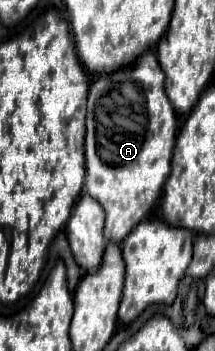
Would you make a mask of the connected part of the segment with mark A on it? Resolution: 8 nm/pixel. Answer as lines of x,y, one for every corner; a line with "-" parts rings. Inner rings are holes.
153,52
143,54
131,70
107,74
91,84
87,100
87,140
85,140
85,190
105,210
105,238
121,244
123,238
151,212
163,192
163,182
171,170
171,154
175,146
177,114
163,90
165,74

